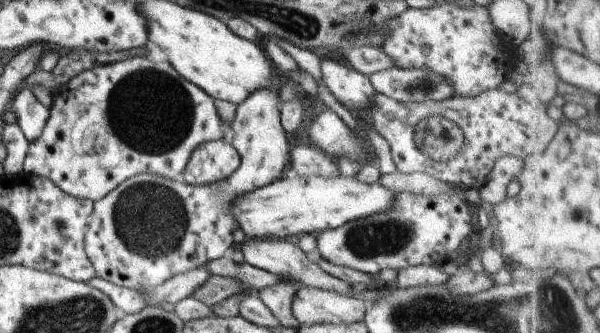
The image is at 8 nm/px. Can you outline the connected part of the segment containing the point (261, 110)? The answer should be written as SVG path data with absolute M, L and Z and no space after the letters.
M272 85L260 87L235 105L234 118L230 124L230 144L238 153L239 165L229 177L212 185L187 185L182 182L182 178L170 180L150 173L140 173L123 180L93 204L88 226L83 232L83 249L97 277L127 289L157 287L174 275L199 269L210 261L229 255L240 239L232 212L237 196L278 180L282 177L282 168L287 164L289 149L280 122L281 99L278 92Z

